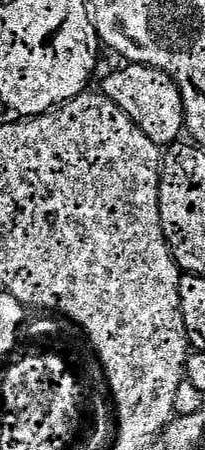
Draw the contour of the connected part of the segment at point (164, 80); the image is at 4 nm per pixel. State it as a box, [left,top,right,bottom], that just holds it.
[101,63,185,146]

